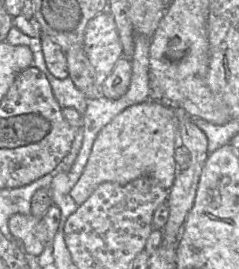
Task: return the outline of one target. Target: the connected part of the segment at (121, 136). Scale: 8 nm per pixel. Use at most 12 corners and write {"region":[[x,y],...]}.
{"region":[[127,107],[97,135],[70,195],[179,168],[175,107]]}

